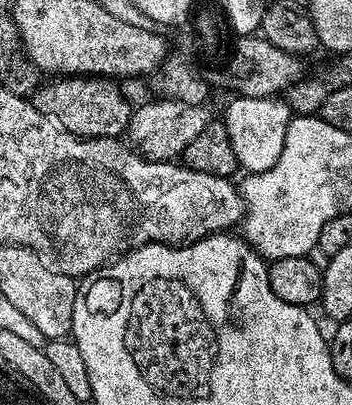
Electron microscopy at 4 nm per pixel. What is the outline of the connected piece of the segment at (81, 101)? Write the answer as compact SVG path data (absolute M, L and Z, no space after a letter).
M53 77L48 81L42 82L31 96L39 113L59 121L63 129L82 139L116 139L126 134L131 106L113 84L116 82L105 77Z

